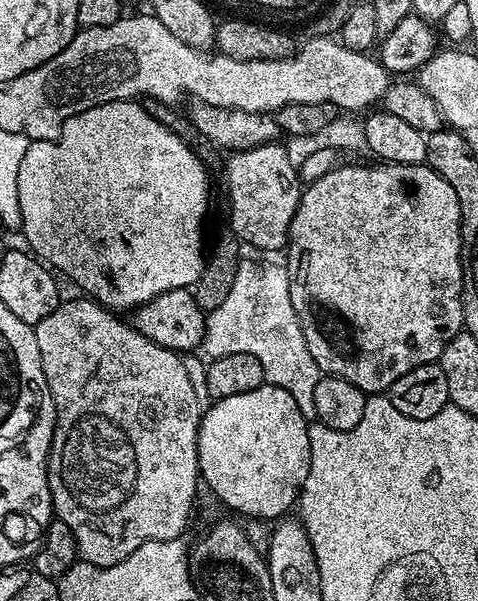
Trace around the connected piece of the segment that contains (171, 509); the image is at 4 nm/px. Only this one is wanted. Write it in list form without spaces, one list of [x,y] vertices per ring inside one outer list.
[[[78,295],[78,296],[76,296],[76,297],[74,297],[74,298],[72,298],[72,299],[65,299],[65,300],[62,300],[62,302],[61,302],[61,304],[59,304],[59,305],[57,305],[57,306],[56,306],[56,307],[55,307],[55,311],[51,311],[51,315],[47,315],[47,319],[43,319],[43,320],[42,320],[42,321],[40,321],[40,323],[39,323],[39,324],[37,324],[37,326],[36,326],[36,327],[35,327],[35,339],[36,339],[36,340],[37,340],[37,342],[38,342],[38,343],[39,343],[39,351],[40,351],[40,352],[41,352],[41,362],[42,362],[42,363],[43,363],[43,375],[44,375],[44,376],[45,376],[45,378],[46,378],[46,379],[47,379],[47,387],[48,387],[48,388],[49,388],[49,390],[50,390],[50,391],[51,391],[51,395],[52,395],[52,396],[53,396],[53,401],[54,401],[54,403],[55,403],[55,404],[57,404],[57,426],[56,426],[56,427],[55,427],[55,431],[54,431],[54,432],[53,432],[53,442],[52,442],[52,443],[51,443],[51,447],[50,447],[50,448],[49,448],[49,490],[50,490],[50,491],[51,491],[51,499],[52,499],[52,500],[53,500],[53,511],[54,511],[54,514],[55,514],[55,517],[56,517],[56,520],[59,520],[59,521],[62,521],[62,522],[63,522],[63,523],[67,523],[67,527],[71,527],[71,531],[72,531],[72,532],[73,532],[73,534],[74,534],[74,535],[75,535],[75,543],[76,543],[76,544],[77,544],[77,555],[78,555],[78,558],[80,558],[80,560],[83,560],[83,561],[85,561],[85,562],[87,562],[87,563],[88,563],[88,565],[95,565],[95,566],[97,566],[97,568],[98,568],[98,569],[102,569],[102,568],[103,568],[103,567],[111,567],[111,566],[112,566],[112,565],[114,565],[114,564],[115,564],[115,563],[119,563],[119,562],[120,562],[120,561],[122,561],[122,560],[123,560],[123,559],[127,559],[127,555],[131,555],[131,551],[135,551],[135,550],[136,550],[136,549],[138,549],[138,548],[139,548],[139,547],[143,547],[143,543],[147,543],[147,542],[148,542],[148,541],[176,541],[176,540],[178,540],[178,538],[180,538],[180,537],[181,537],[181,536],[182,536],[182,534],[181,534],[181,532],[183,532],[183,531],[184,531],[184,529],[185,529],[185,528],[187,528],[187,527],[188,527],[188,525],[189,525],[189,512],[191,512],[191,511],[192,511],[192,509],[193,509],[193,500],[195,500],[195,499],[196,499],[196,497],[197,497],[197,485],[198,485],[198,489],[199,489],[199,470],[198,470],[198,468],[197,468],[197,432],[198,432],[198,431],[199,431],[199,427],[200,427],[200,426],[201,426],[201,415],[202,415],[202,412],[203,412],[203,404],[202,404],[202,405],[201,405],[201,397],[202,397],[202,394],[201,394],[201,393],[200,393],[200,392],[199,392],[199,389],[198,389],[198,393],[199,393],[199,394],[197,394],[197,389],[196,389],[196,387],[195,387],[195,386],[193,386],[193,377],[192,377],[192,375],[191,375],[191,374],[189,374],[189,369],[188,369],[188,367],[187,367],[187,366],[185,366],[185,360],[186,360],[186,358],[185,358],[185,357],[184,357],[184,356],[182,356],[182,354],[180,354],[180,353],[178,353],[178,352],[177,352],[177,350],[175,350],[175,349],[168,349],[168,348],[167,348],[167,347],[163,347],[163,346],[162,346],[162,345],[160,345],[160,344],[159,344],[159,343],[155,343],[155,342],[154,342],[154,341],[152,341],[152,340],[151,340],[151,339],[147,339],[147,338],[146,338],[146,337],[144,337],[144,336],[143,336],[143,335],[142,335],[142,334],[141,334],[141,332],[140,332],[140,331],[139,331],[139,330],[138,330],[138,329],[134,329],[134,328],[133,328],[133,326],[132,326],[132,324],[129,324],[129,323],[126,323],[126,322],[125,322],[125,325],[124,325],[124,323],[123,323],[123,322],[121,322],[121,321],[120,321],[120,319],[119,319],[119,318],[117,318],[117,317],[120,317],[120,316],[117,316],[117,315],[114,315],[114,314],[113,314],[113,313],[112,313],[112,312],[110,312],[110,310],[108,310],[108,309],[106,309],[106,308],[105,308],[105,306],[103,306],[103,305],[98,305],[98,304],[97,304],[97,302],[96,302],[96,300],[93,300],[93,299],[90,299],[90,298],[89,298],[89,297],[88,297],[88,296],[85,296],[85,295]]]

